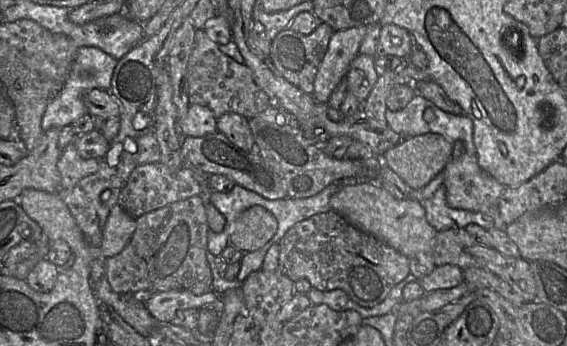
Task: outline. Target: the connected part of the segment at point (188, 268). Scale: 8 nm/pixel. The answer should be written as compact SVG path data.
M201 195L143 214L136 223L129 244L147 264L150 293L187 290L202 295L212 291L213 276L207 261L210 229Z

